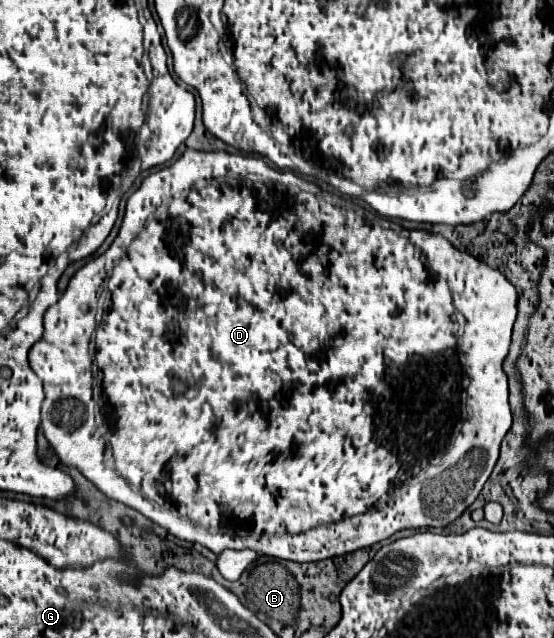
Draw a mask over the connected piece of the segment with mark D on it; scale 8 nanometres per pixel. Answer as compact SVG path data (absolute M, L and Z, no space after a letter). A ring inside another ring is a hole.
M186 150L172 166L150 174L142 182L142 186L128 198L126 206L128 206L126 210L144 210L144 226L142 226L142 216L138 216L140 222L136 224L134 222L136 214L126 214L124 226L122 226L120 234L116 236L116 240L110 244L110 248L102 256L98 256L98 258L90 260L88 264L84 264L70 278L68 288L62 294L62 298L54 306L50 306L46 310L46 314L44 314L44 336L42 336L40 342L36 342L30 348L30 354L28 354L30 368L44 382L46 398L44 398L44 406L42 406L42 430L44 430L44 436L50 442L50 446L56 450L56 454L58 454L62 464L74 466L90 482L94 482L98 490L104 490L108 498L118 500L118 502L138 510L140 514L144 514L152 522L156 522L158 526L166 528L176 538L182 538L182 540L188 540L188 542L198 542L198 544L206 546L208 550L212 550L214 554L220 554L226 548L232 548L232 550L250 548L250 550L254 550L258 554L282 558L282 560L294 560L294 562L318 562L318 560L326 560L326 558L332 558L332 556L342 556L342 554L348 554L348 552L356 552L360 548L368 548L368 546L372 546L372 544L376 544L380 540L386 540L394 532L404 530L404 528L444 528L450 522L454 522L466 510L466 496L468 496L468 506L476 500L476 496L480 494L482 486L486 484L486 480L488 480L488 476L490 476L490 472L492 472L492 468L494 468L494 464L498 460L500 442L502 442L504 434L508 432L508 428L512 424L512 414L510 414L510 406L508 406L508 384L506 384L506 374L502 372L502 362L500 360L504 360L504 356L508 354L512 324L516 320L516 290L504 278L504 274L500 274L498 270L494 270L488 264L480 262L472 254L460 252L442 234L434 234L434 232L428 232L428 230L412 230L410 236L404 238L404 234L408 234L408 232L404 232L398 224L392 224L390 220L378 218L376 212L372 212L372 210L366 212L362 206L356 206L350 200L338 198L334 194L330 198L330 192L324 192L316 184L306 182L306 180L302 180L302 178L298 178L298 176L294 176L290 172L276 172L260 158L244 158L244 156L228 154L228 152ZM104 280L108 280L110 298L108 298L108 302L104 302L102 320L100 320L100 324L97 324L95 316ZM458 312L466 320L464 332L460 336L460 342L458 342ZM95 330L96 366L98 366L98 386L100 386L98 396L100 396L100 404L104 404L104 420L108 420L108 440L104 440L104 432L100 432L100 428L96 424L96 412L94 412L96 404L94 404L94 398L92 398L92 357L88 354L88 344L90 344L92 332L95 332Z

